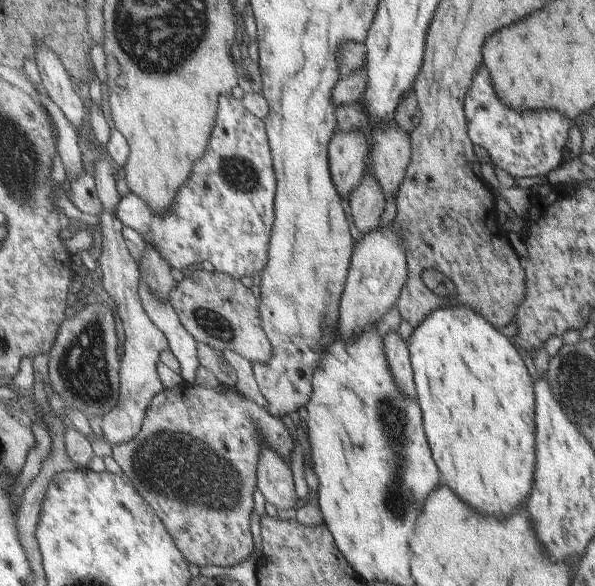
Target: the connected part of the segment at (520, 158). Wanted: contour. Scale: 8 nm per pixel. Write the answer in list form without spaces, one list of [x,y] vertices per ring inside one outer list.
[[[480,64],[465,95],[464,111],[471,141],[487,151],[493,167],[503,169],[512,178],[546,176],[553,167],[557,167],[561,161],[561,149],[565,145],[567,129],[575,125],[561,115],[541,115],[541,111],[519,115],[515,111],[509,111],[495,99],[483,64]]]

